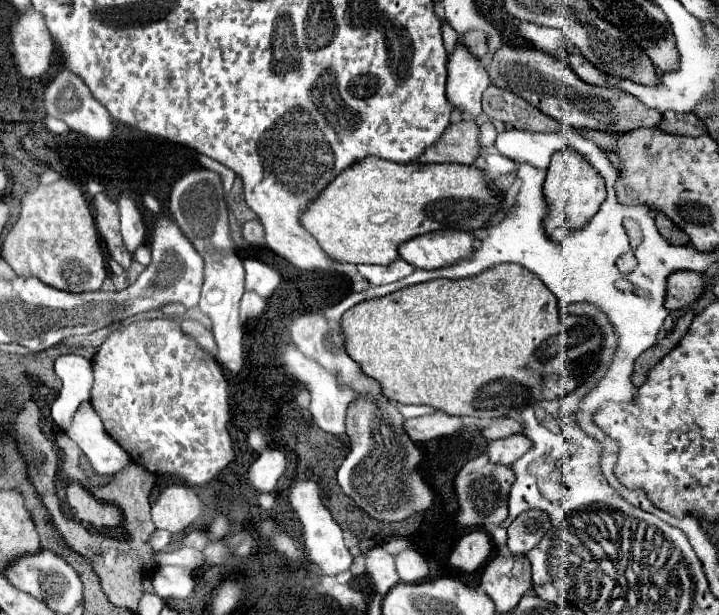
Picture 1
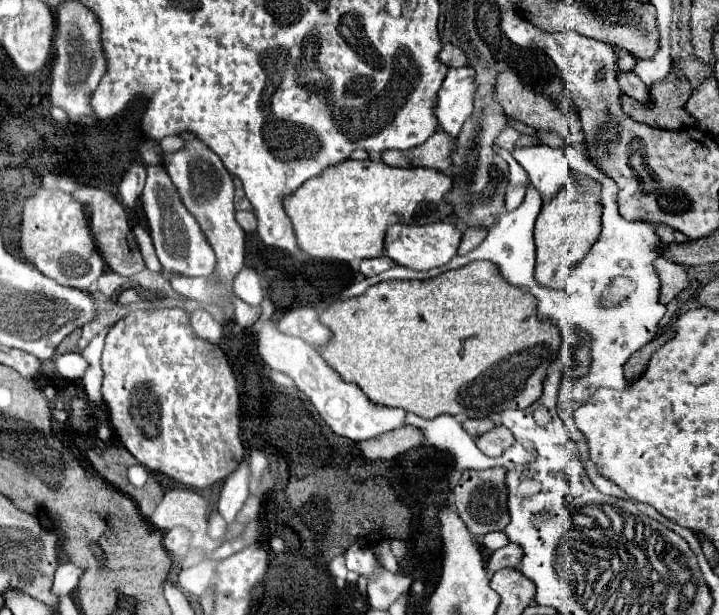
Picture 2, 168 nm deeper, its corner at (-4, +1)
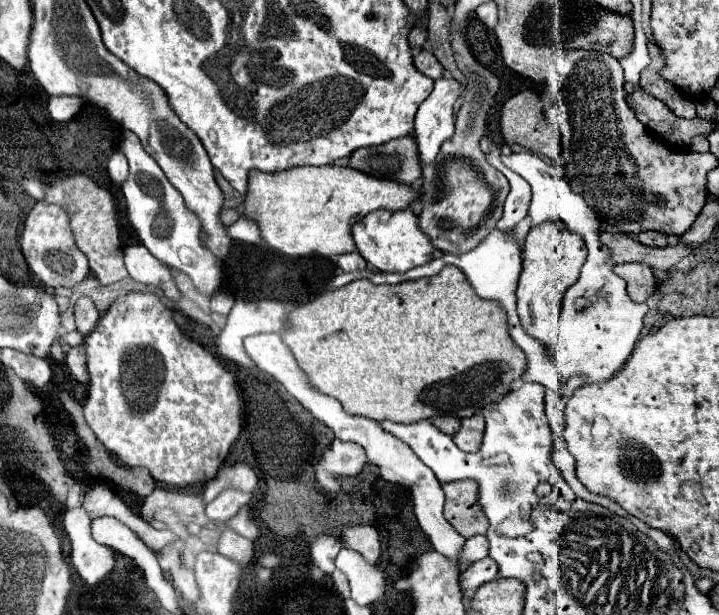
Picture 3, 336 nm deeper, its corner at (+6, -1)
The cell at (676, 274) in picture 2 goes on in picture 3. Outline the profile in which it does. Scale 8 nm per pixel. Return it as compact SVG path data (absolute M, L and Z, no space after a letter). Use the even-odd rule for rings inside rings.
M616 264L612 268L628 284L628 296L634 302L646 302L656 290L654 270L644 264Z

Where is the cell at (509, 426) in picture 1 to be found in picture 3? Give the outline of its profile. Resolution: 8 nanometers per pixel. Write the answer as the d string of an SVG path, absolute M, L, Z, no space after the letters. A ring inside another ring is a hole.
M450 416L434 418L432 424L434 424L440 432L444 432L444 434L448 434L448 436L452 436L452 434L456 432L456 428L460 428L460 420L458 420L458 418L450 418Z

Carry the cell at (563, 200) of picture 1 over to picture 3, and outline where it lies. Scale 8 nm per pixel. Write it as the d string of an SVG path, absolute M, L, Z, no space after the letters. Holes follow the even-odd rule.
M544 222L532 228L526 236L522 274L516 290L518 316L526 334L542 342L548 352L552 352L552 344L556 338L556 320L560 314L562 298L566 290L578 280L584 256L586 256L586 246L580 240L580 236L572 236L572 232L568 232L566 228L558 228L554 222Z

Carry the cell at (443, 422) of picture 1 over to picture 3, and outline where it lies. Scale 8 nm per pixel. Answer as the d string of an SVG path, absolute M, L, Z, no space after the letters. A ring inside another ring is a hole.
M334 440L314 468L316 482L328 492L340 492L336 476L356 476L366 464L364 448L354 442Z

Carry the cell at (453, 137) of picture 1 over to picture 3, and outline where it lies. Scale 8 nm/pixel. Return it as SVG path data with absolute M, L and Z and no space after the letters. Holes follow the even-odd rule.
M412 136L396 138L382 146L358 148L354 154L350 154L348 166L368 176L394 180L400 184L412 184L422 172L416 140L412 140Z

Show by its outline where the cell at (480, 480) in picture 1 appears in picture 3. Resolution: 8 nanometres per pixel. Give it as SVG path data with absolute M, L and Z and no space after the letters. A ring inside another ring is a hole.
M460 480L444 484L442 490L446 496L444 518L452 524L452 528L464 538L486 534L488 520L476 504L476 482Z

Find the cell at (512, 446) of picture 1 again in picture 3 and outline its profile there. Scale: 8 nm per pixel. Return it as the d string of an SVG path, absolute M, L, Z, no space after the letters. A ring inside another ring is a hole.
M476 414L470 418L462 418L460 430L452 438L464 452L476 452L480 448L482 436L484 436L484 416Z

